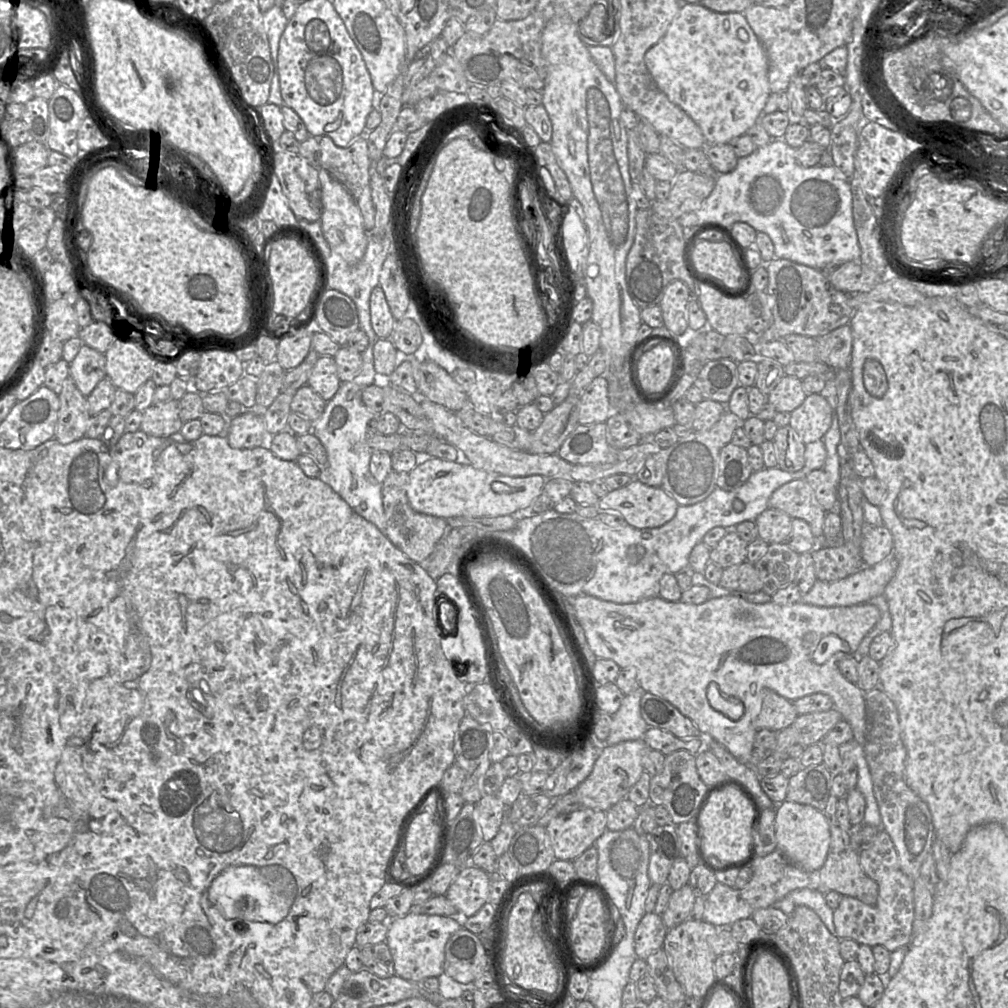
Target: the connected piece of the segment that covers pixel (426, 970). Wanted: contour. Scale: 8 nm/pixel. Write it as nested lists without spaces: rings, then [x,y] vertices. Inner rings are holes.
[[[412,911],[402,917],[390,918],[385,942],[393,957],[395,976],[413,983],[429,977],[441,976],[444,972],[446,943],[462,927],[461,919]]]

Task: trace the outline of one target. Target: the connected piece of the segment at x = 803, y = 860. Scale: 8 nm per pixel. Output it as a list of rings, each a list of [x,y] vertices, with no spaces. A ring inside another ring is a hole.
[[[784,801],[775,806],[777,850],[791,863],[806,871],[820,869],[830,852],[830,823],[824,813],[812,806]]]

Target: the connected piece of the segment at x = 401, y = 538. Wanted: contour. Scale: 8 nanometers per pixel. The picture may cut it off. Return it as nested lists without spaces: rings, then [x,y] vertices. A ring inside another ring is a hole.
[[[392,470],[381,484],[383,509],[386,517],[384,534],[410,559],[422,563],[448,531],[448,523],[445,518],[419,513],[412,509],[406,495],[408,481],[409,473]]]

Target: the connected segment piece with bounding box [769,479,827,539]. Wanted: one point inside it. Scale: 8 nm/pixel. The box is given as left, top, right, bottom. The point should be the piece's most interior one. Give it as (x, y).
(796, 498)

